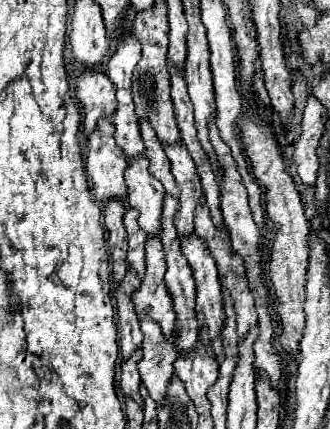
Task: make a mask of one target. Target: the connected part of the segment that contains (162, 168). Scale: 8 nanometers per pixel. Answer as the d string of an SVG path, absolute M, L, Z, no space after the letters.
M146 119L140 121L140 131L142 131L142 141L144 141L144 147L146 147L146 155L150 159L150 173L162 181L166 193L178 197L178 187L176 187L176 181L174 181L174 175L170 171L170 161L154 133L154 129L150 127L150 123Z

